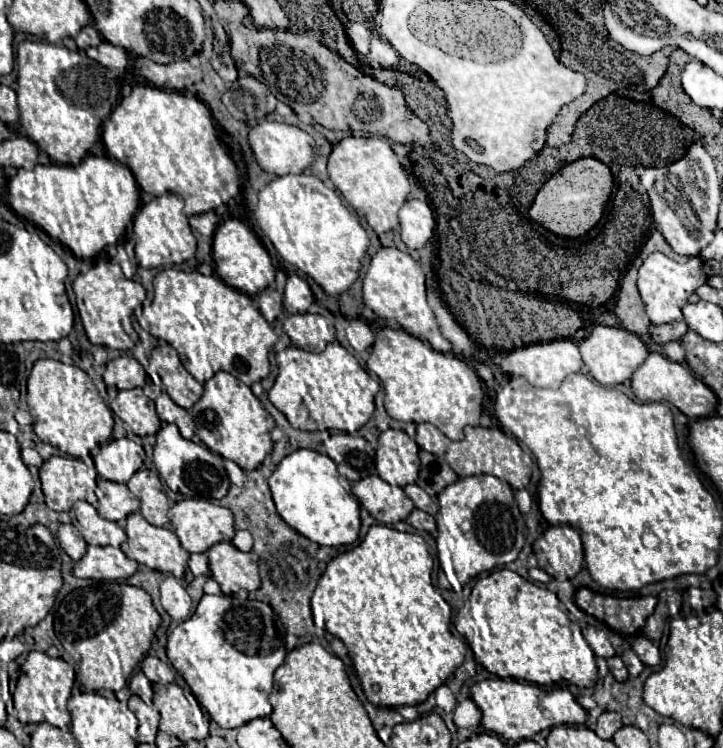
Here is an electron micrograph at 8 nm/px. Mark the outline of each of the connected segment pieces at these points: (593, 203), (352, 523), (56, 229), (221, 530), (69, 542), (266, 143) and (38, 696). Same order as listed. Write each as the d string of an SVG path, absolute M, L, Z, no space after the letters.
M591 157L579 159L565 165L539 189L533 205L529 207L529 215L551 233L567 239L577 239L589 233L599 223L611 191L613 191L613 175L609 167Z
M311 449L293 451L275 467L273 475L269 477L269 489L283 521L289 527L293 527L297 533L307 537L309 541L327 545L327 547L339 547L339 545L349 545L359 537L359 525L361 525L359 501L351 491L351 483L337 471L337 465L327 455L321 455Z
M88 155L79 165L35 165L33 169L19 169L9 181L9 203L17 215L39 225L79 259L87 259L103 251L107 245L117 245L126 233L127 225L139 209L139 187L133 173L117 160L106 156Z
M183 499L175 503L169 509L169 519L171 519L173 533L179 537L183 549L187 549L189 553L205 553L211 545L221 541L231 541L235 535L233 513L225 507L213 505L207 499Z
M61 525L59 527L59 533L57 533L57 539L59 539L59 545L61 549L73 559L73 561L79 561L85 551L87 551L87 543L85 539L81 537L81 533L75 529L75 525Z
M261 121L249 131L249 145L253 149L253 155L259 163L259 167L273 175L287 175L287 173L303 173L305 167L309 167L317 153L315 153L315 141L309 133L301 131L299 127L277 123L277 121Z
M31 651L27 661L21 665L21 677L13 693L13 703L21 723L49 723L59 729L69 729L71 715L67 711L67 701L71 697L71 687L75 681L73 665L61 657L49 657L41 651Z

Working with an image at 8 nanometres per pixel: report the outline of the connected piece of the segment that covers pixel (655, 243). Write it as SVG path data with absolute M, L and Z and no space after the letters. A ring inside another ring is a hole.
M655 231L655 233L649 237L649 241L647 241L647 245L643 247L643 251L641 251L639 257L645 259L647 253L653 253L653 251L661 251L661 253L665 253L667 257L671 257L671 259L675 259L675 261L687 261L687 259L689 259L689 257L681 257L681 255L677 255L659 231Z

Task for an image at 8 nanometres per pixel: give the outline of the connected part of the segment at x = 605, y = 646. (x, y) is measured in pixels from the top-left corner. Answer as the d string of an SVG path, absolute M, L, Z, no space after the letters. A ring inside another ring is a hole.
M587 625L587 627L583 629L583 637L587 639L587 643L591 645L591 649L595 651L595 655L597 655L597 657L609 659L609 657L613 657L613 655L615 655L615 649L613 649L611 641L607 639L607 635L605 635L601 629Z

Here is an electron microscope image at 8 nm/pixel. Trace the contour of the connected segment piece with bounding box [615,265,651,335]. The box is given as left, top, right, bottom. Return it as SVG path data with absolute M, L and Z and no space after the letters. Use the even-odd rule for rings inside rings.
M633 265L635 269L629 269L627 275L623 277L623 283L621 283L621 293L619 293L619 301L617 301L617 307L615 307L615 313L621 321L621 325L627 329L627 331L633 331L637 335L643 335L647 333L651 321L649 317L645 315L645 305L641 301L641 295L635 287L635 279L637 279L637 265Z

